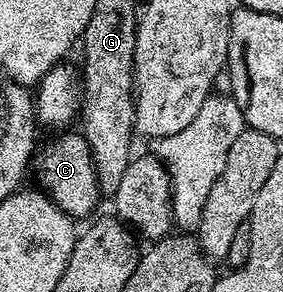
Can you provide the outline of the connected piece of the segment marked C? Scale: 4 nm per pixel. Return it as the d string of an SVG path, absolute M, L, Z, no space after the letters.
M60 132L53 142L44 146L44 151L39 154L34 162L34 174L39 189L51 198L59 210L65 210L68 217L73 220L84 218L96 206L96 201L102 198L101 191L96 184L96 165L92 162L90 152L84 135L79 132Z

